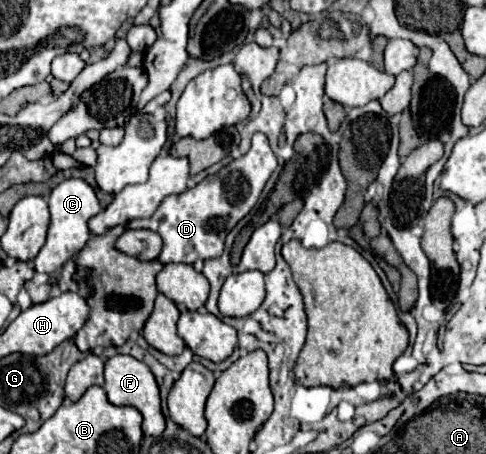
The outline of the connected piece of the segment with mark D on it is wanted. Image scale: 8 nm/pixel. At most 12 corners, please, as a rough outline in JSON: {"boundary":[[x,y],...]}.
{"boundary":[[249,153],[125,229],[159,233],[159,263],[219,257],[277,159]]}

